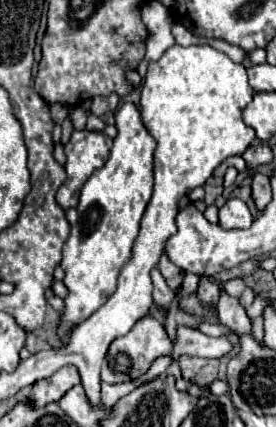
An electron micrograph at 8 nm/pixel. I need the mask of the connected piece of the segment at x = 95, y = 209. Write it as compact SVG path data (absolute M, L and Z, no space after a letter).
M124 102L118 108L116 128L118 136L114 138L106 164L96 170L82 188L78 204L80 220L72 228L62 250L60 266L66 272L64 284L68 288L68 296L64 298L66 310L60 318L60 336L86 320L114 294L118 274L130 258L132 244L138 236L140 218L152 196L152 154L156 150L156 140L148 134L134 102Z

